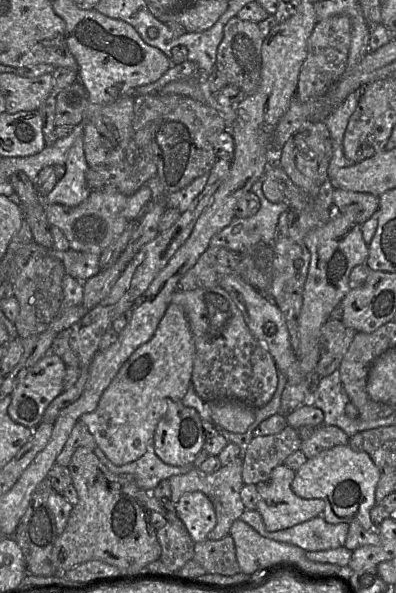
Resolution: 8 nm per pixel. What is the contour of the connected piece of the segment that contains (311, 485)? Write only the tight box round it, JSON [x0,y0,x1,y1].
[291,444,380,530]

